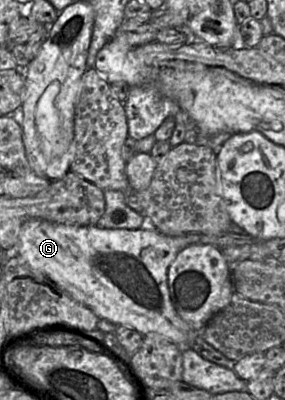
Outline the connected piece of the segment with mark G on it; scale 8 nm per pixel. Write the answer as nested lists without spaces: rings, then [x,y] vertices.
[[[31,219],[26,221],[20,228],[18,242],[16,245],[17,256],[34,272],[42,273],[47,279],[56,284],[60,289],[68,293],[73,299],[88,307],[99,319],[105,319],[117,326],[128,326],[137,330],[143,336],[148,333],[160,334],[179,346],[183,352],[189,349],[186,345],[188,340],[196,338],[200,332],[195,331],[187,322],[185,322],[176,312],[169,295],[168,287],[168,268],[175,260],[180,251],[192,244],[199,243],[199,233],[188,233],[183,236],[168,236],[155,230],[155,228],[140,228],[137,230],[129,229],[105,229],[97,226],[74,226],[67,224],[52,223],[40,219]]]

